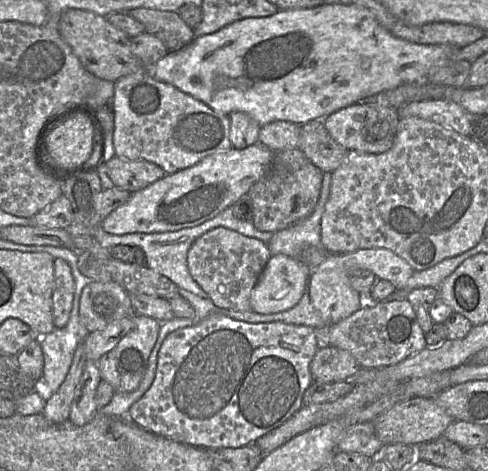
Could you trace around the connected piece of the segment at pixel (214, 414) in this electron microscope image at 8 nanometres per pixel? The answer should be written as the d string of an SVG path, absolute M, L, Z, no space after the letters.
M223 313L212 314L195 325L175 330L166 336L159 349L153 383L131 406L128 418L152 433L200 448L238 448L253 445L258 438L283 424L304 405L303 394L313 382L311 362L320 346L321 334L309 326L283 322L248 323L234 320Z

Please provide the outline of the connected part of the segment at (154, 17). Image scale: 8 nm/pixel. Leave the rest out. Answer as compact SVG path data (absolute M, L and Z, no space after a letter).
M135 8L128 13L145 26L146 32L160 39L168 52L179 51L195 39L193 29L176 12Z

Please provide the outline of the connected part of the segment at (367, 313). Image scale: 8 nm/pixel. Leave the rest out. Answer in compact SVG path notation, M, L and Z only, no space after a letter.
M408 299L384 300L361 306L346 319L324 330L322 344L348 351L364 369L398 364L427 346L425 333Z

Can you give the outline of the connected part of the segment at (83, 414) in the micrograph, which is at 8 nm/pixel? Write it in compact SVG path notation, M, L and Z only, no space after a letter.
M87 361L70 407L68 420L75 426L85 425L96 415L95 394L101 380L98 362Z

